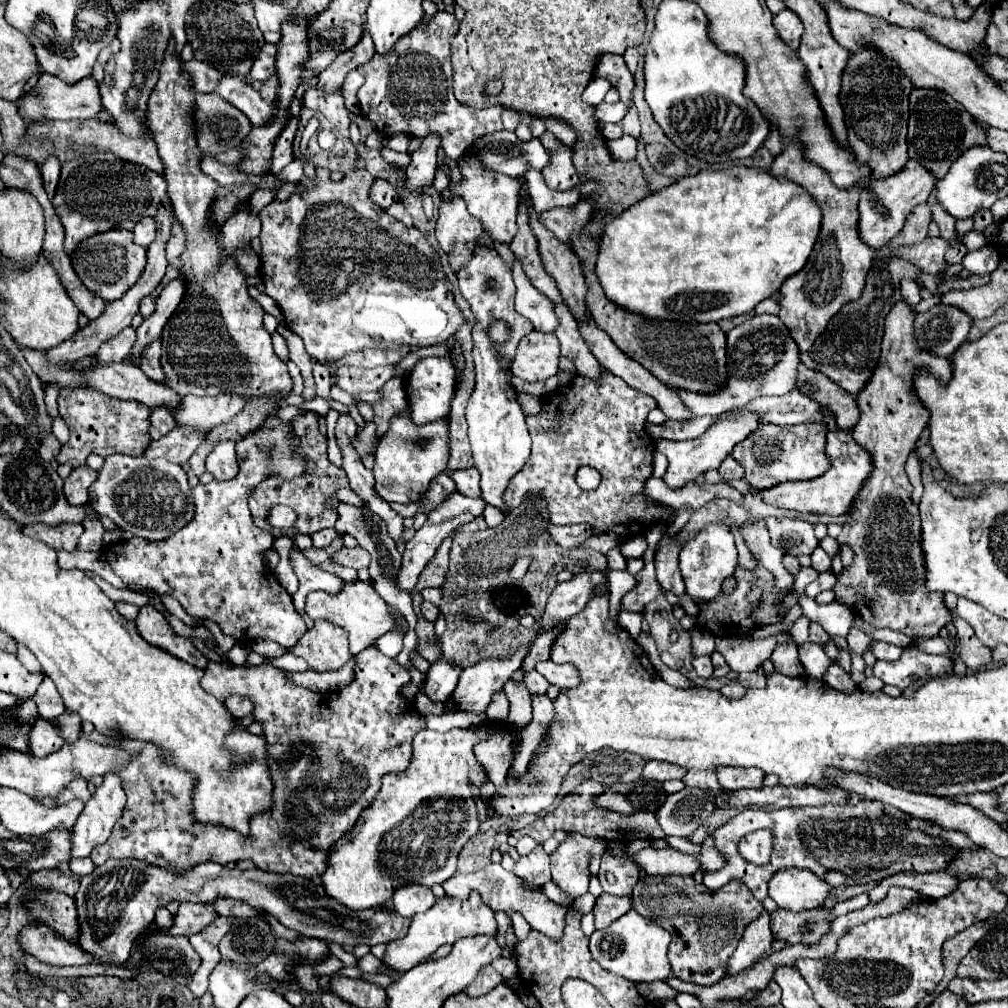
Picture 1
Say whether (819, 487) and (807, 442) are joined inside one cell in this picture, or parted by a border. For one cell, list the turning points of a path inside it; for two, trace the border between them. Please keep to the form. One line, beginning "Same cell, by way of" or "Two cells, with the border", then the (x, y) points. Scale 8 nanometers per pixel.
Two cells, with the border (760, 498), (762, 490), (767, 490), (789, 481), (813, 480), (827, 472), (831, 466), (826, 452), (827, 433), (839, 427)

